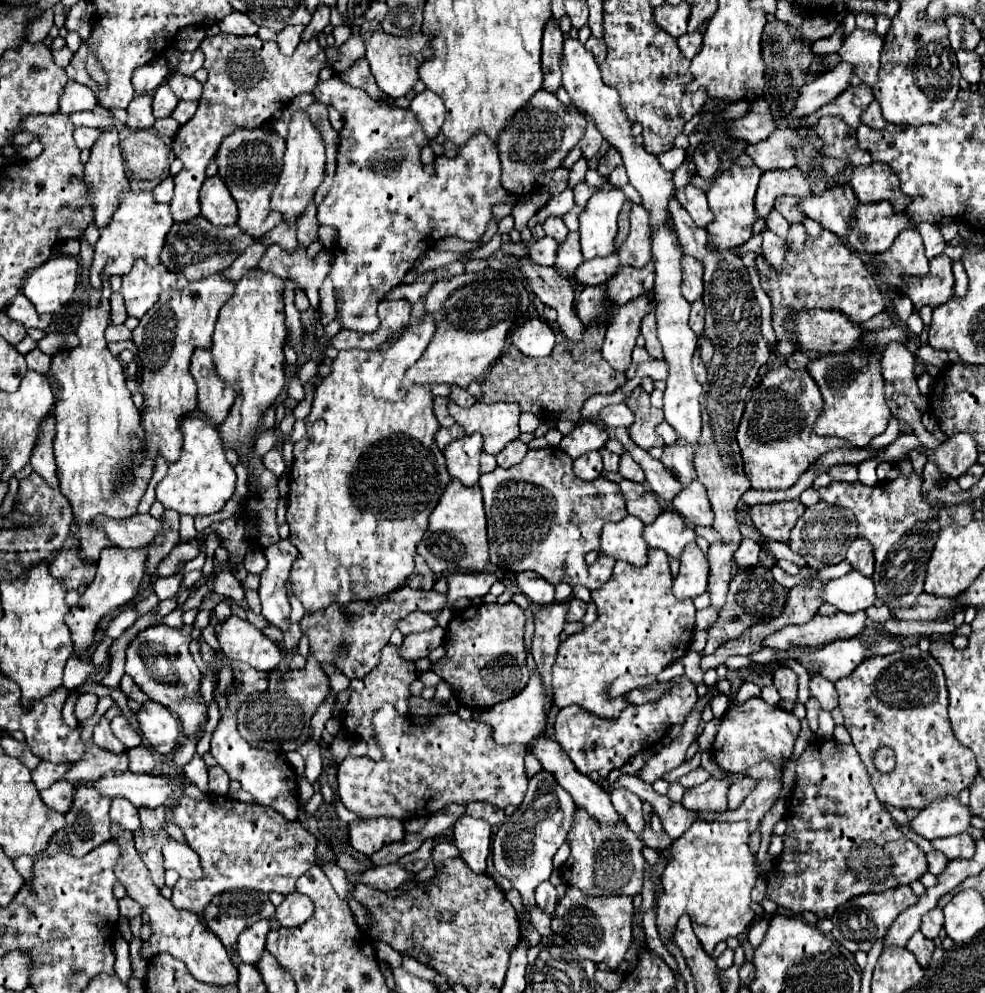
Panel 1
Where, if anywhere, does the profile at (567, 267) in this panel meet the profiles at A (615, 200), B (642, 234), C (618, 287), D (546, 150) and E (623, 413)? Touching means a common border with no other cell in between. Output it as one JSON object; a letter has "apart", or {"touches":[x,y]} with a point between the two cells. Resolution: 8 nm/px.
{"A":{"touches":[580,246]},"B":"apart","C":"apart","D":"apart","E":"apart"}

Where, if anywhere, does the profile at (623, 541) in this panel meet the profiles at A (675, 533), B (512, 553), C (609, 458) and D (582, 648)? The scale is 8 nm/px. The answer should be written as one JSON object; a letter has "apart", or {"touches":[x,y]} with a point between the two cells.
{"A":{"touches":[643,538]},"B":{"touches":[603,527]},"C":"apart","D":{"touches":[631,564]}}

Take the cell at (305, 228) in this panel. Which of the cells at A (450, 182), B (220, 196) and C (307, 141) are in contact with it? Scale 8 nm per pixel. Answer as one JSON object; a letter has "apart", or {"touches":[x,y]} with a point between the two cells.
{"A":{"touches":[317,217]},"B":"apart","C":{"touches":[304,212]}}

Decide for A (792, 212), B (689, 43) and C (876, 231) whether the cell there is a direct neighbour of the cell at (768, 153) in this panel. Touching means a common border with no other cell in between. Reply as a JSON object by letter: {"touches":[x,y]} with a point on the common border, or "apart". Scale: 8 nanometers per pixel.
{"A":"apart","B":"apart","C":"apart"}

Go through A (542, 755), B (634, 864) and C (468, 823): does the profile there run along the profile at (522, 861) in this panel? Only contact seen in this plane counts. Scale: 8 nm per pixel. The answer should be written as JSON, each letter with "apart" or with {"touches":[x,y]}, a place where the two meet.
{"A":{"touches":[561,786]},"B":{"touches":[572,823]},"C":{"touches":[491,839]}}

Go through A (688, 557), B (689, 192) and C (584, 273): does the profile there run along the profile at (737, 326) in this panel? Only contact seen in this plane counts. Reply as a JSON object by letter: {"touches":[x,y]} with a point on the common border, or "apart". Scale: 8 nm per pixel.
{"A":{"touches":[708,571]},"B":{"touches":[687,212]},"C":"apart"}

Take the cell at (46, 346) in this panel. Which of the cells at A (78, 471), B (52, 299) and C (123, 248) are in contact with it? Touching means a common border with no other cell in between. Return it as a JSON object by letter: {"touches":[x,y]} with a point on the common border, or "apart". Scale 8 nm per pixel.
{"A":{"touches":[77,336]},"B":"apart","C":"apart"}

